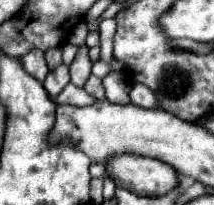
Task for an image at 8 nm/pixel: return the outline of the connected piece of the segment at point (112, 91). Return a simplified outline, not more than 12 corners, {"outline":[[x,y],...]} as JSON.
{"outline":[[123,71],[103,79],[111,103],[129,103],[131,81]]}

